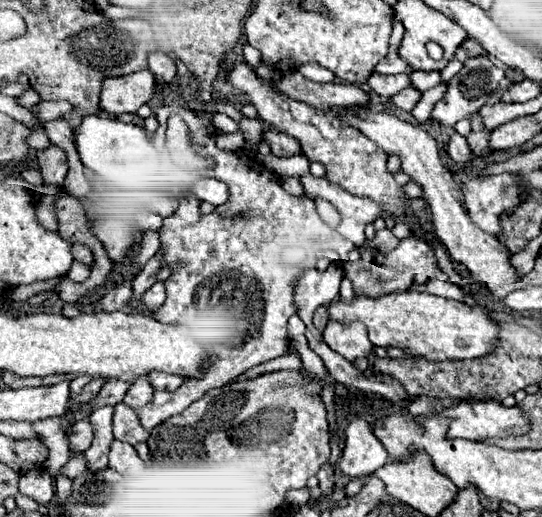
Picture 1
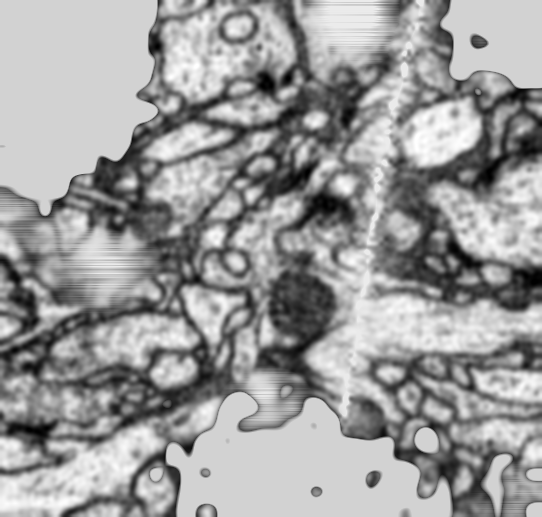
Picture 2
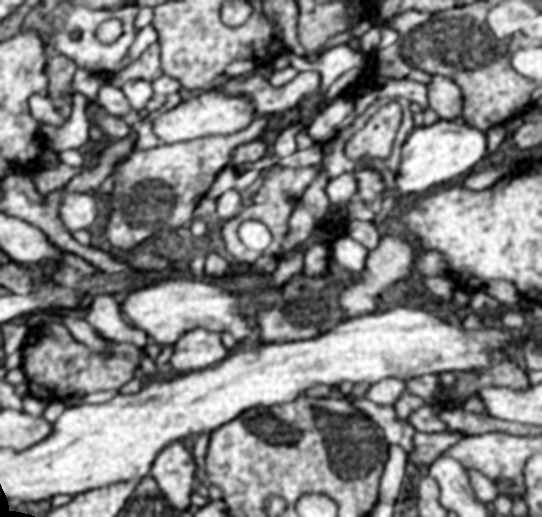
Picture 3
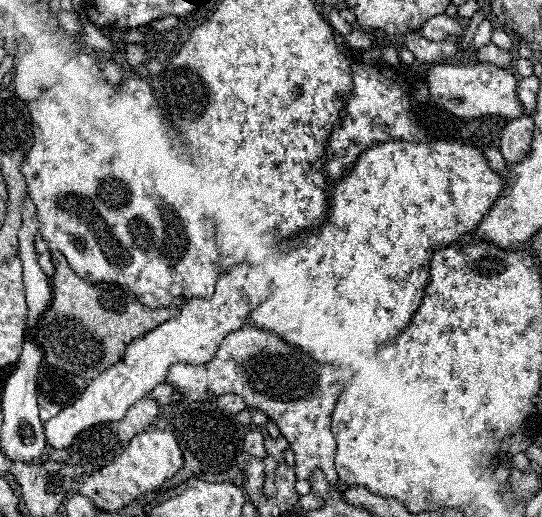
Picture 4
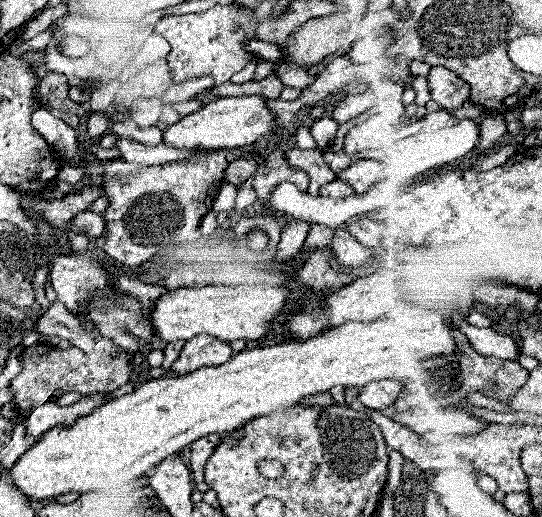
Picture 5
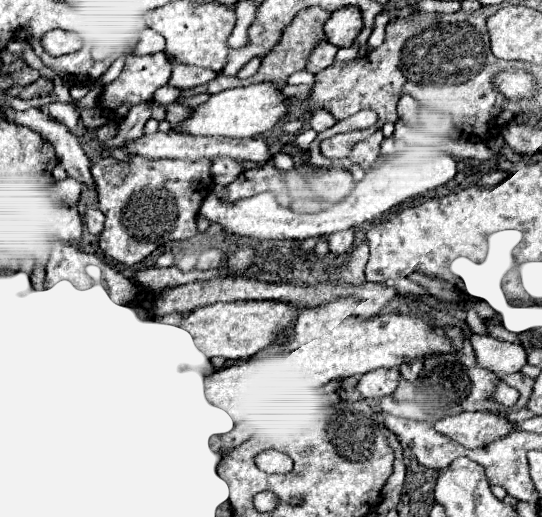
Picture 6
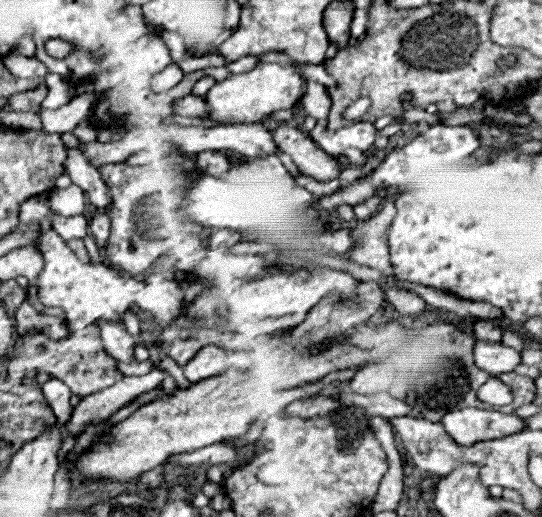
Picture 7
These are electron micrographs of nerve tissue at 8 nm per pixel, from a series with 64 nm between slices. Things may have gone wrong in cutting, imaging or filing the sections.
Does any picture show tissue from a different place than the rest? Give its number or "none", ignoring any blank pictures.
4

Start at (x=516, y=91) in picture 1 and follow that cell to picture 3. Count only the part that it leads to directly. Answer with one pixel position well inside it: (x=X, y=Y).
(x=42, y=110)

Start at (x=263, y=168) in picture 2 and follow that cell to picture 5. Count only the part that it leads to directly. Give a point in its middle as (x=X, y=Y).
(x=240, y=172)

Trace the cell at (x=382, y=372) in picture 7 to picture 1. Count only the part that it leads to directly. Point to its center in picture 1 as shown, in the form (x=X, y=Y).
(x=139, y=394)

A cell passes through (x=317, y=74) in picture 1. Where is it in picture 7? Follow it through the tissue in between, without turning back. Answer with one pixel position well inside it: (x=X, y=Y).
(x=286, y=16)

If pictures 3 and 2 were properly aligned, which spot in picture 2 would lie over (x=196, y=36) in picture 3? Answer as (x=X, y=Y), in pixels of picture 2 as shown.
(x=199, y=53)

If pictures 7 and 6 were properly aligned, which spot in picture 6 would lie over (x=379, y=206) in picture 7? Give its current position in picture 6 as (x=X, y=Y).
(x=356, y=232)

